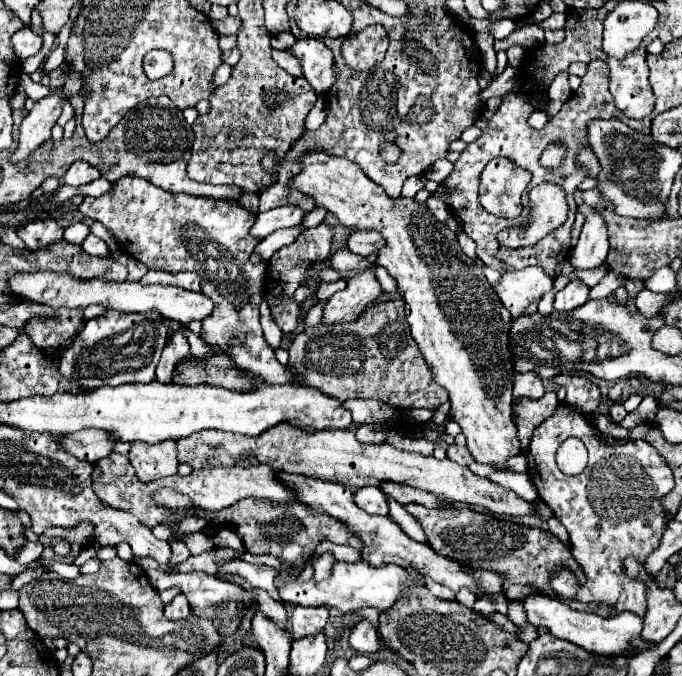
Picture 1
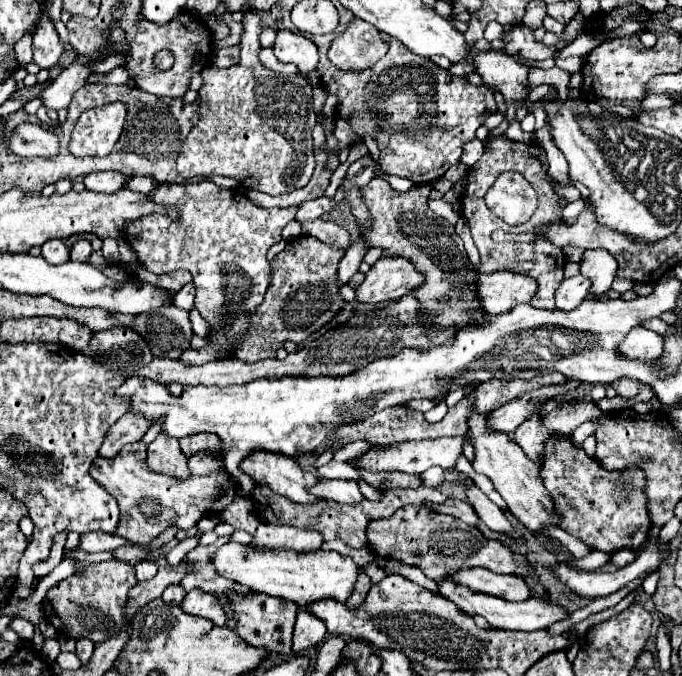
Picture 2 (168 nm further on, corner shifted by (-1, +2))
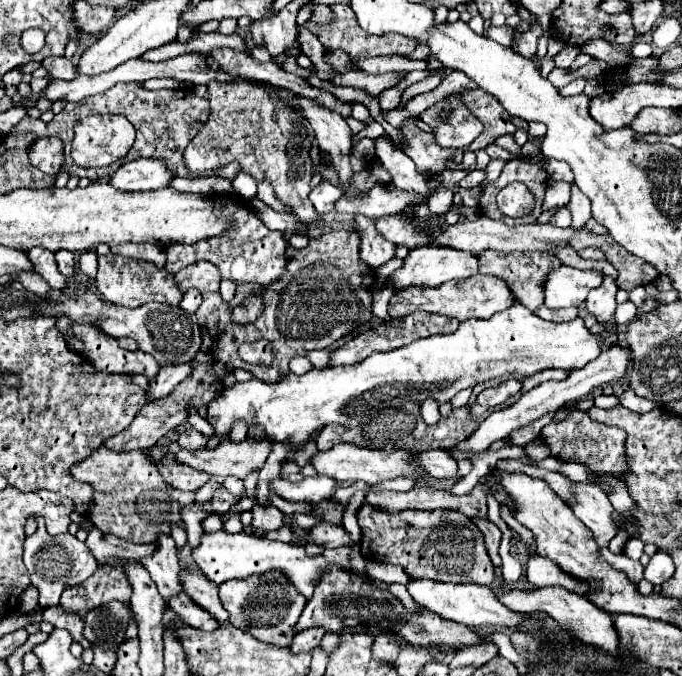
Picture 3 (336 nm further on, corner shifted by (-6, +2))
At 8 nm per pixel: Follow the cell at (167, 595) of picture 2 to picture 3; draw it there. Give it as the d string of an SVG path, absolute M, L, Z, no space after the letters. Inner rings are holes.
M161 535L157 539L159 549L155 551L153 557L143 559L143 567L151 573L159 595L169 601L171 597L179 595L183 591L183 583L179 579L179 559L177 559L177 551L175 551L175 541L169 535Z

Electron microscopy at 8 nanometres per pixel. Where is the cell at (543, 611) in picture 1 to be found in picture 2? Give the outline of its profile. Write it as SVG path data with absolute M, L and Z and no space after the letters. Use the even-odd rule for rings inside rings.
M440 581L438 583L438 595L450 599L464 615L474 617L474 615L482 615L494 629L512 629L512 631L536 631L536 629L546 629L556 621L562 621L568 617L566 609L558 607L552 601L546 599L526 599L526 603L506 603L506 599L494 599L492 595L482 595L476 593L472 589L468 589L466 585L454 583L454 581Z

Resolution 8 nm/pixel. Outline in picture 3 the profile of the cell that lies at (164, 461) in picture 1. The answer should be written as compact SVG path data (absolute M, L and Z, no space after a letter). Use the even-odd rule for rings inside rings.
M171 455L161 457L159 473L163 475L165 483L181 491L197 491L209 481L209 475L205 471L195 471L193 467L187 467L185 463L175 463Z

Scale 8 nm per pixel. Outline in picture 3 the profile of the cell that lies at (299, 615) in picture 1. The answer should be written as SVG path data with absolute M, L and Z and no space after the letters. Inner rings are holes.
M311 627L307 631L299 631L295 633L295 639L293 639L293 645L291 645L291 651L293 653L301 653L301 651L311 651L315 647L319 647L321 639L323 639L325 631L321 627Z

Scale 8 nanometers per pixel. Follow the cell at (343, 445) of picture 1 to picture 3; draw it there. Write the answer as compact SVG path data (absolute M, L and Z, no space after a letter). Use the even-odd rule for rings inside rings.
M185 429L183 433L179 433L179 439L177 439L177 443L183 449L199 449L199 447L205 447L207 441L209 439L203 433L199 433L197 429Z

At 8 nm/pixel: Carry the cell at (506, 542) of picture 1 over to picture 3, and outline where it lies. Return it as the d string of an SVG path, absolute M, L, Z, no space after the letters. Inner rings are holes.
M363 503L357 513L363 531L361 555L375 563L401 565L413 579L433 579L451 583L491 585L497 571L487 555L479 529L471 519L457 511L401 511L389 519L389 513Z

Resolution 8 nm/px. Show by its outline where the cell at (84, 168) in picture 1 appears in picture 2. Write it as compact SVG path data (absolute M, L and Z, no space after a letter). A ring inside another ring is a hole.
M102 171L102 173L90 173L84 177L84 185L90 191L100 191L100 193L114 193L126 187L130 177L118 173L118 171Z

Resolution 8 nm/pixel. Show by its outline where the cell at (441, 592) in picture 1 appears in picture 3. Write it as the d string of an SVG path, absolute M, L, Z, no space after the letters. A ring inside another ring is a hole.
M369 561L367 565L367 573L371 579L377 579L377 581L383 581L383 583L409 583L411 577L405 573L403 567L399 565L385 565L385 563L375 563L375 561Z

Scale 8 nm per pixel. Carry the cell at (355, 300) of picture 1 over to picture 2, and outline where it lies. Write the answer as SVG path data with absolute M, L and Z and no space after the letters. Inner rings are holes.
M382 257L372 265L364 283L356 289L360 303L398 301L422 285L424 275L402 257Z

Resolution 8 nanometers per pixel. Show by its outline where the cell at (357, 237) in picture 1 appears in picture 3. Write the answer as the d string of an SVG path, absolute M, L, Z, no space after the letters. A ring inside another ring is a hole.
M247 77L207 83L211 115L185 147L185 165L193 173L205 173L237 161L243 173L249 173L257 183L267 181L273 185L277 199L289 205L305 225L317 225L323 215L315 211L307 197L313 179L313 159L309 151L315 145L315 131L311 131L311 125L299 111L283 107L283 103L271 99L271 91L265 89L263 83Z

